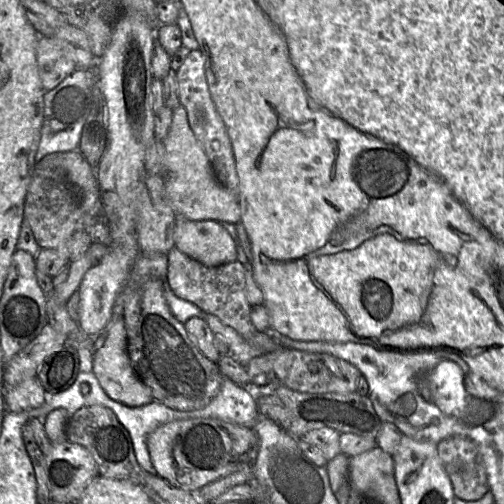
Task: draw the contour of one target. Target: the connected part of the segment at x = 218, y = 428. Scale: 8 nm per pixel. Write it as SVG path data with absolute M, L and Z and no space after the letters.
M182 419L162 424L151 432L147 448L159 477L196 494L204 486L238 470L253 470L254 475L259 439L252 428L220 419Z

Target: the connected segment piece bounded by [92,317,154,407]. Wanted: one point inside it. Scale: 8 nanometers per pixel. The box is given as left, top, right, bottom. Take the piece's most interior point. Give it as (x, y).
(112, 367)

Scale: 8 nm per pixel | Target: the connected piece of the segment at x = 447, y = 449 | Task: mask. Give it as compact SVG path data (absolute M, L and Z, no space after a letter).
M455 435L439 442L437 450L457 498L477 501L490 491L485 463L474 441Z

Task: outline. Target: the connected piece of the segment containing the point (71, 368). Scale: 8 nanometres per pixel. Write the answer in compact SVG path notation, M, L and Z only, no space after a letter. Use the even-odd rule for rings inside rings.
M63 344L43 360L36 377L47 394L57 394L74 383L79 369L77 349Z

